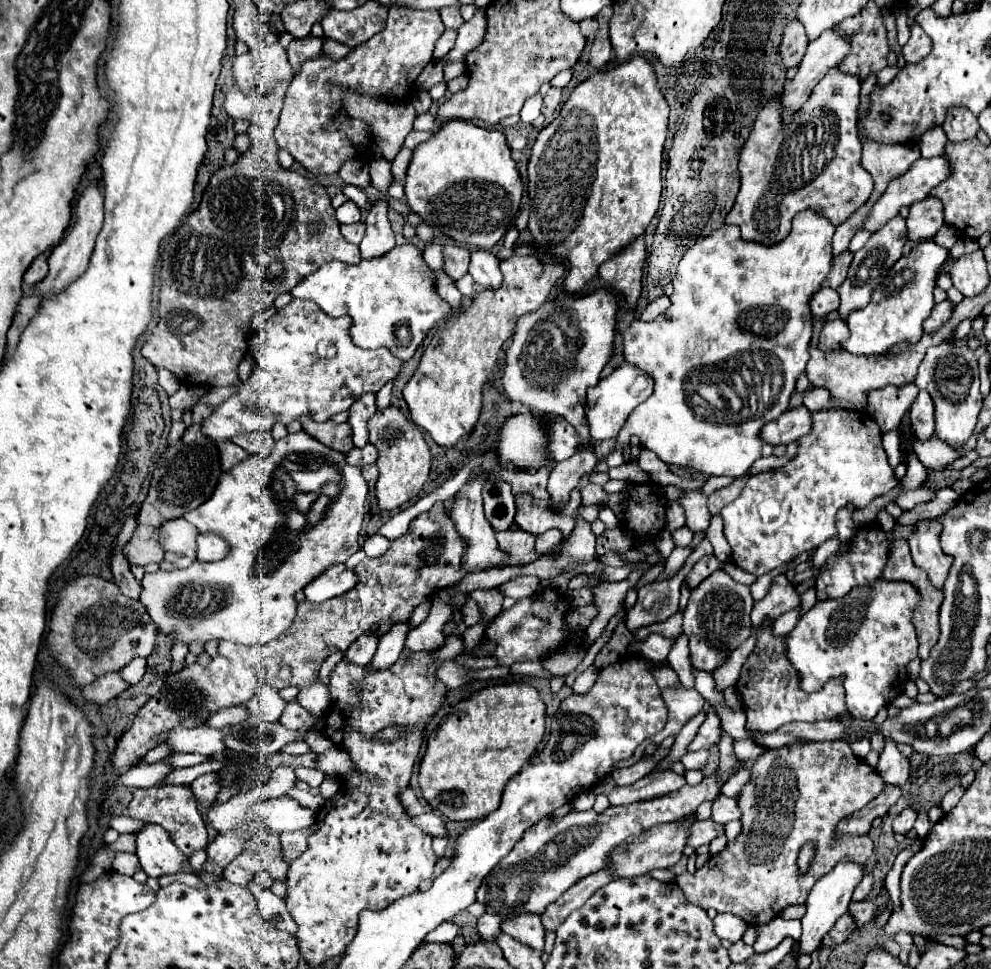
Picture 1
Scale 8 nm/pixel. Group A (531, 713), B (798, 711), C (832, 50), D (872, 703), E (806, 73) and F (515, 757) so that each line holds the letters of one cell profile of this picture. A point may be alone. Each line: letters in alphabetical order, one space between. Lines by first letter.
A F
B
C E
D

